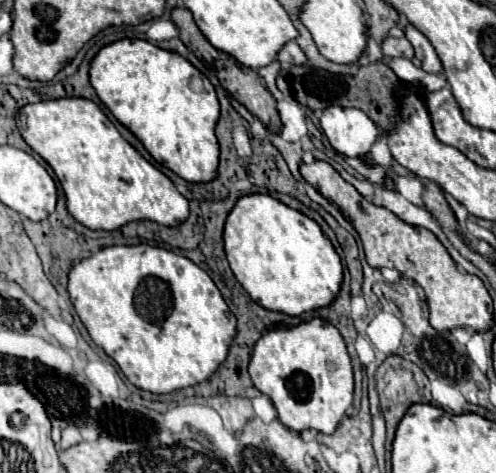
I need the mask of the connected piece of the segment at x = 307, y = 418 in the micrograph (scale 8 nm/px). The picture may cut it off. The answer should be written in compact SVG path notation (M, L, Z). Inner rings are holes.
M310 318L290 328L270 328L254 344L250 378L272 400L278 420L296 432L314 428L332 434L354 398L354 376L346 344L338 328L322 318Z

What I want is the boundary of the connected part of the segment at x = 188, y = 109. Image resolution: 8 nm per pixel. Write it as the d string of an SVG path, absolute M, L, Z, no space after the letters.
M122 38L98 50L90 62L90 84L94 86L102 104L144 144L156 162L170 168L188 182L208 182L216 176L218 140L214 136L214 126L220 116L218 98L210 80L184 56L158 48L156 44L142 38Z

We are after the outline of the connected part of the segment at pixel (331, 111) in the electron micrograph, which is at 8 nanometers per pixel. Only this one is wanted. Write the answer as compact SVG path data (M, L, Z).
M330 106L320 118L322 132L336 152L346 156L364 156L378 138L378 126L358 108Z

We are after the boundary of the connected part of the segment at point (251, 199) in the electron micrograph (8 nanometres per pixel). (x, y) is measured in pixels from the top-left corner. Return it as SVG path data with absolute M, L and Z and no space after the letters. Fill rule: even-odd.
M248 194L236 200L224 224L224 250L236 280L242 284L248 296L266 310L300 316L306 310L330 304L342 282L340 256L320 226L302 212L288 208L280 200L266 194Z

